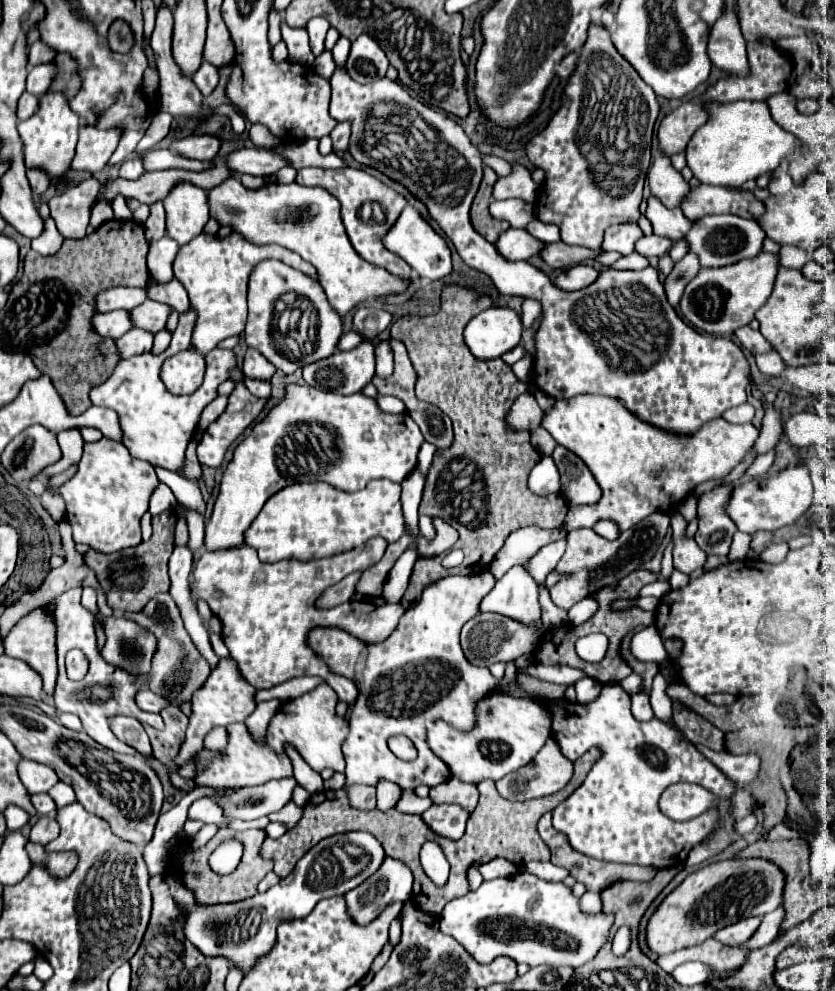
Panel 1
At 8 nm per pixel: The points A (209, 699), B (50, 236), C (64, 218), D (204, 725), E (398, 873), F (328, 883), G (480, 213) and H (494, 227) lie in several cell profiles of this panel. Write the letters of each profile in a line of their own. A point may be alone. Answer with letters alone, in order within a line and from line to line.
A D
B
C
E
F
G H

